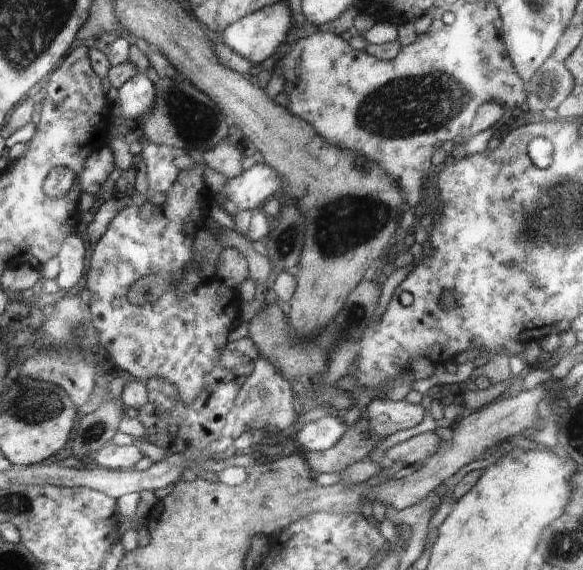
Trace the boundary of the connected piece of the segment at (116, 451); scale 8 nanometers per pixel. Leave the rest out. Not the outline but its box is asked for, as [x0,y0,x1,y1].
[94,441,143,470]

